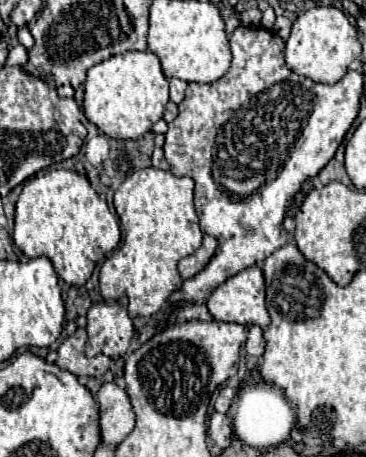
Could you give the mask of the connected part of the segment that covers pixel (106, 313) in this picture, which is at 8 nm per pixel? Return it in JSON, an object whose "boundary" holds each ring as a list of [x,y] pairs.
{"boundary":[[[94,304],[88,310],[88,344],[86,356],[124,356],[128,352],[130,340],[134,336],[132,320],[126,312],[126,306],[114,304]]]}

